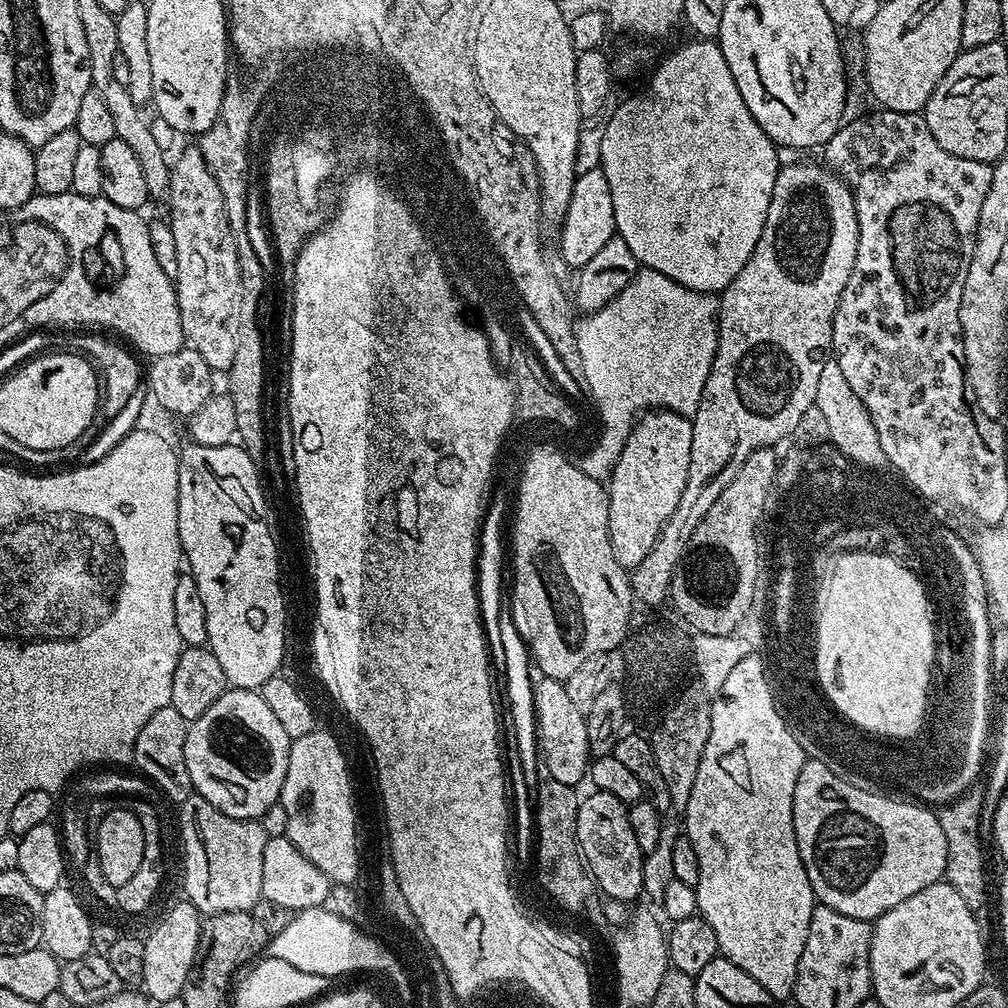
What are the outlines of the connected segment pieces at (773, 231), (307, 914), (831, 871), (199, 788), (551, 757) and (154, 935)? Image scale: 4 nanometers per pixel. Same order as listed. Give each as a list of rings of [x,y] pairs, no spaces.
[[[820,162],[783,165],[774,178],[774,194],[770,194],[770,210],[766,210],[762,238],[758,238],[758,246],[754,246],[754,254],[750,254],[746,266],[738,270],[738,278],[719,293],[714,362],[700,404],[691,417],[692,441],[686,490],[682,490],[682,498],[678,498],[678,506],[674,506],[674,514],[670,514],[650,554],[642,558],[637,568],[631,569],[632,594],[639,603],[641,600],[644,604],[660,606],[669,599],[672,579],[684,559],[690,534],[694,534],[698,522],[706,518],[706,510],[713,505],[715,493],[724,488],[726,472],[736,471],[746,458],[750,458],[752,451],[779,445],[779,440],[786,439],[803,422],[804,415],[813,411],[818,378],[832,351],[834,314],[850,278],[857,250],[858,214],[848,183]]]
[[[322,907],[308,908],[306,911],[295,913],[290,924],[282,932],[269,939],[266,952],[271,959],[288,962],[298,970],[329,978],[352,972],[358,966],[366,967],[368,962],[362,958],[362,953],[364,953],[372,960],[375,959],[379,970],[392,980],[396,992],[405,993],[404,976],[401,976],[400,971],[395,969],[392,960],[383,951],[378,955],[375,945],[368,943],[358,930],[353,929],[352,921],[330,914]]]
[[[805,759],[802,770],[798,774],[798,782],[794,782],[794,834],[798,842],[798,854],[802,858],[802,866],[806,866],[806,878],[810,878],[810,886],[814,890],[819,903],[838,910],[838,914],[846,914],[846,918],[858,918],[869,922],[876,921],[886,910],[894,910],[898,902],[906,902],[910,894],[918,894],[918,890],[926,890],[926,886],[941,883],[945,879],[946,870],[946,834],[942,834],[940,817],[931,807],[920,802],[907,805],[893,804],[880,796],[868,796],[868,792],[856,792],[856,788],[848,788],[848,784],[840,784],[836,776],[827,773],[828,765],[814,759]]]
[[[232,688],[224,692],[202,718],[191,721],[186,734],[186,770],[190,770],[190,782],[195,795],[206,798],[218,810],[230,818],[259,820],[260,815],[277,803],[286,778],[286,766],[290,762],[292,739],[282,730],[278,717],[266,706],[259,691],[250,688]]]
[[[540,676],[539,678],[533,679],[532,682],[533,688],[533,698],[534,698],[534,710],[536,711],[536,734],[539,737],[539,754],[546,760],[546,770],[550,770],[550,774],[554,778],[558,778],[558,782],[566,782],[573,786],[579,785],[579,780],[582,781],[587,777],[588,770],[590,767],[590,757],[592,756],[592,751],[590,750],[590,738],[586,738],[586,722],[588,717],[582,710],[578,710],[578,706],[574,706],[574,701],[570,699],[570,694],[566,694],[566,686],[564,685],[563,680],[555,680],[549,676]]]
[[[186,898],[176,904],[156,925],[149,936],[143,937],[146,950],[146,966],[142,970],[143,991],[149,1001],[175,1000],[184,989],[186,978],[196,961],[196,951],[200,941],[202,913]]]

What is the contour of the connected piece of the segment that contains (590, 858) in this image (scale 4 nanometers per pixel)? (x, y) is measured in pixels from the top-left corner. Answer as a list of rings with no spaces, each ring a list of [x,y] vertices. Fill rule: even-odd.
[[[595,790],[589,791],[589,796],[586,795],[581,799],[580,809],[578,810],[578,846],[580,853],[584,855],[584,863],[588,866],[588,873],[592,875],[595,887],[600,888],[605,892],[605,897],[608,900],[622,900],[625,902],[632,902],[632,899],[637,895],[638,897],[643,893],[644,883],[642,882],[642,866],[644,865],[644,858],[646,853],[638,846],[638,841],[634,839],[634,829],[630,826],[630,818],[628,817],[628,810],[618,798],[614,798],[614,794],[606,794],[605,792],[598,792]]]

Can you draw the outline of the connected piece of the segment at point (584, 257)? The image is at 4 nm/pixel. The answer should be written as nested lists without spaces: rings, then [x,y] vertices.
[[[593,166],[593,168],[586,169],[585,172],[583,169],[577,175],[574,190],[570,194],[570,204],[558,231],[560,231],[560,256],[572,267],[572,270],[579,270],[582,266],[586,266],[586,262],[590,262],[590,258],[594,258],[594,254],[598,254],[598,250],[602,250],[602,246],[606,246],[606,242],[610,242],[610,238],[617,235],[614,198],[610,198],[610,182],[606,182],[603,168]]]

